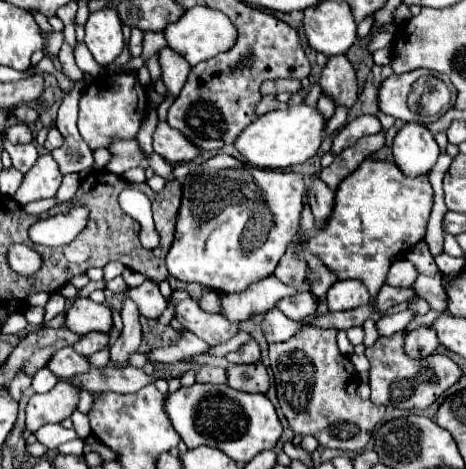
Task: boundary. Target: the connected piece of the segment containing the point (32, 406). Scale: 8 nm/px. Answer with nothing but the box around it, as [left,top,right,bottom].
[27,380,81,432]

